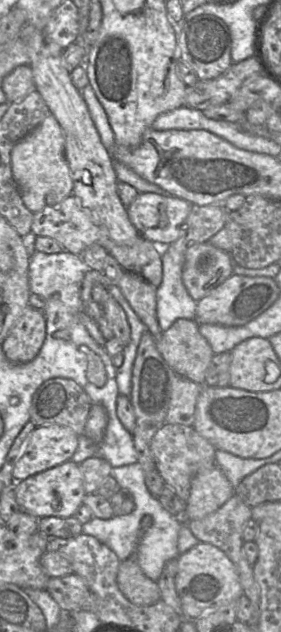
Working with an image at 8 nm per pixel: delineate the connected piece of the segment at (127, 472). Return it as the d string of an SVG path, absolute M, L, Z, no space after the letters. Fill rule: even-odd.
M136 462L129 465L112 467L110 475L114 477L120 487L129 492L135 502L135 509L130 514L113 516L109 519L94 517L83 524L82 533L95 537L115 552L121 561L134 555L143 573L153 581L160 577L165 563L173 558L178 558L178 533L182 518L169 513L160 503L158 498L153 497L145 484L145 472L141 465ZM144 516L152 517L151 525L144 529L142 519Z

